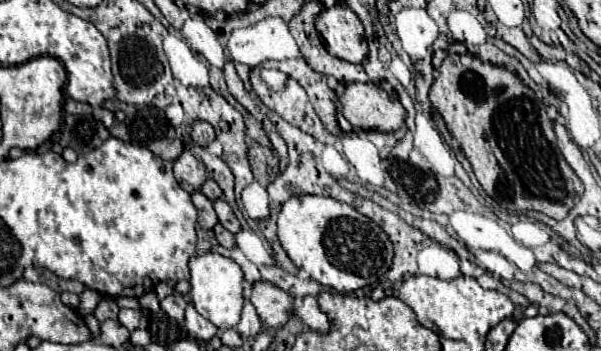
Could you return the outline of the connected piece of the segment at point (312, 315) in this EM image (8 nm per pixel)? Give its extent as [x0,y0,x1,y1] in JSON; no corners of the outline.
[297,297,329,331]

